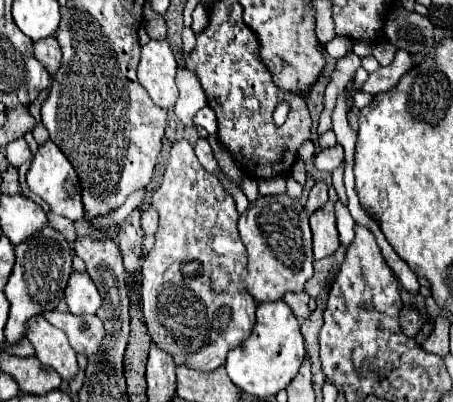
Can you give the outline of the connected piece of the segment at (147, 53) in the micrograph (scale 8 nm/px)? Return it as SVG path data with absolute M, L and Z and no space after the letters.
M150 40L142 46L138 82L146 88L156 106L170 110L178 98L176 60L166 40Z

